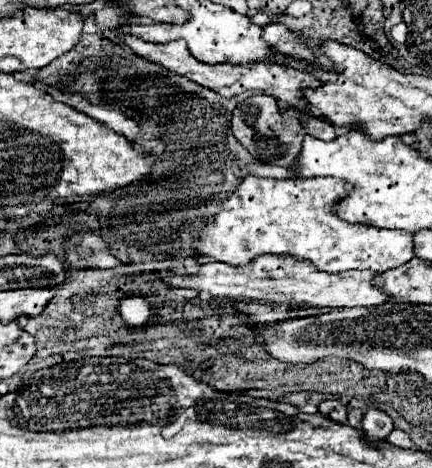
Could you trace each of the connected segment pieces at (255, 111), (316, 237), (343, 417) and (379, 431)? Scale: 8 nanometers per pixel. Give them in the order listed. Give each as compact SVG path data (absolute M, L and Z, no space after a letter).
M253 95L247 97L247 101L241 101L235 107L233 119L231 119L231 129L235 139L261 163L273 163L281 165L285 169L293 169L295 161L299 157L299 149L303 145L305 135L319 137L323 141L333 141L337 137L335 127L329 121L323 121L319 117L303 117L299 119L299 113L287 111L285 115L279 113L277 101L271 95Z
M249 175L239 183L237 191L221 205L215 223L209 223L201 229L201 239L197 241L197 249L201 255L211 257L213 261L221 261L229 265L247 265L259 255L293 255L295 259L309 259L313 265L317 265L319 271L327 271L327 273L341 273L347 269L371 269L375 273L383 273L411 261L415 257L413 233L347 223L329 211L329 199L341 199L349 191L351 185L335 177L279 181L279 179L263 179Z
M329 399L319 405L319 413L335 423L347 423L347 409L339 399Z
M369 409L363 417L363 433L369 441L385 441L387 435L393 431L393 421L387 413L379 409Z

